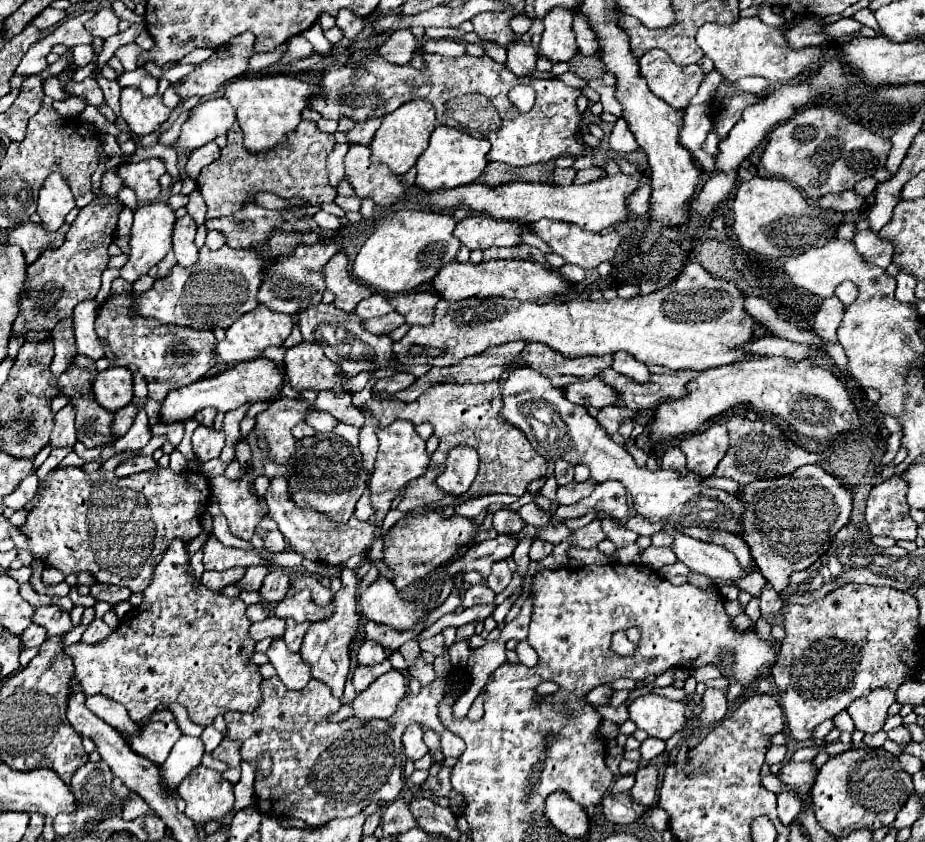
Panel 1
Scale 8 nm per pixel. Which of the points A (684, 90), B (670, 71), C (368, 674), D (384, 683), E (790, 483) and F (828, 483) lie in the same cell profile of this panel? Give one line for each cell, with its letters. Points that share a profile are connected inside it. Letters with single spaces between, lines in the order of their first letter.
A B
C
D
E F

